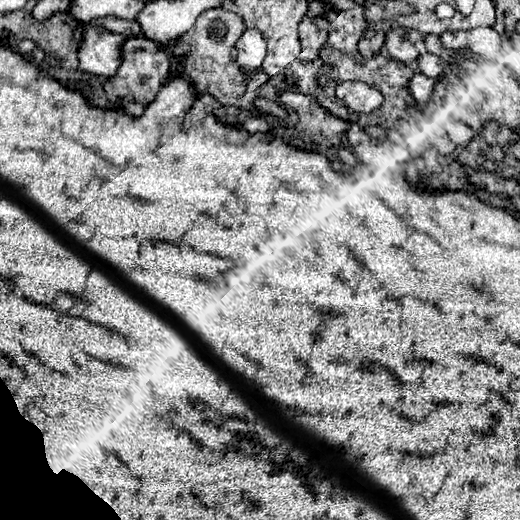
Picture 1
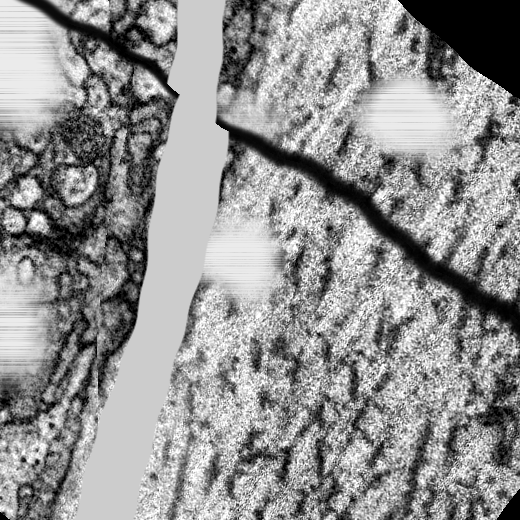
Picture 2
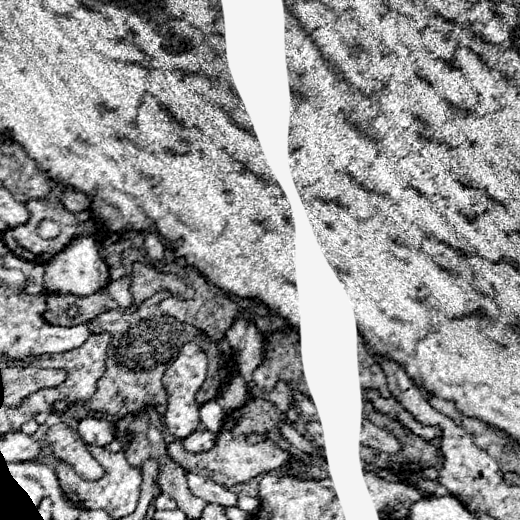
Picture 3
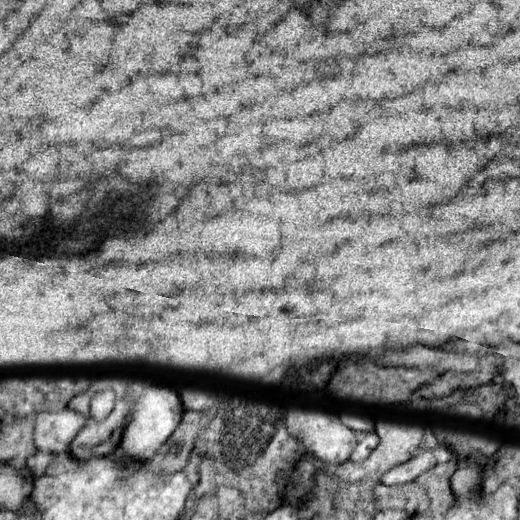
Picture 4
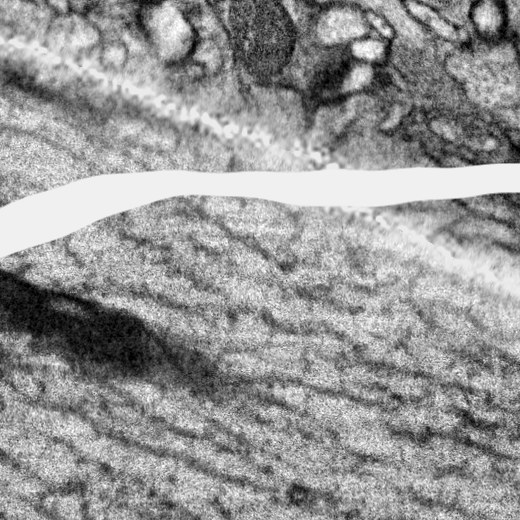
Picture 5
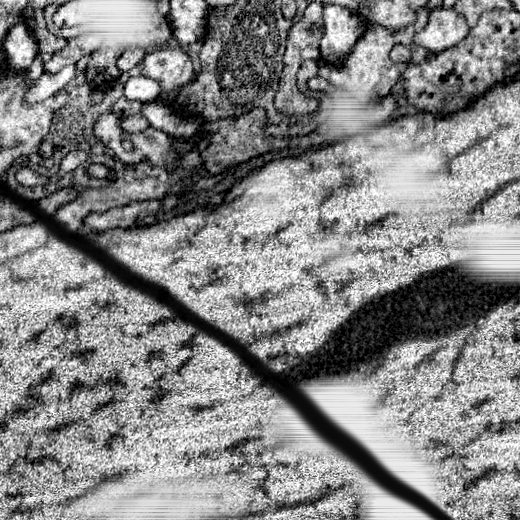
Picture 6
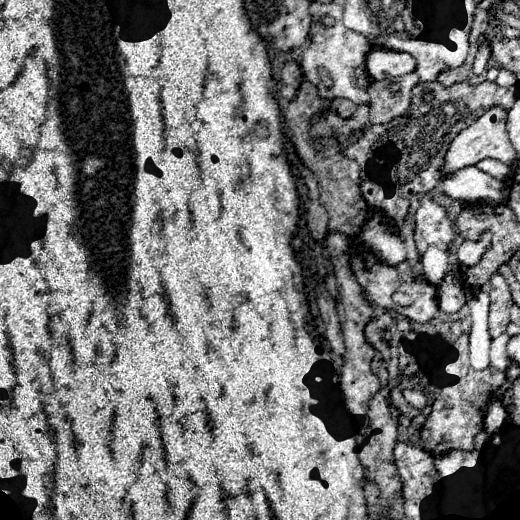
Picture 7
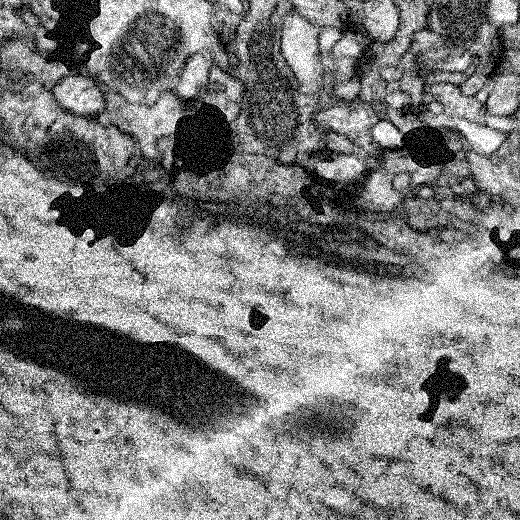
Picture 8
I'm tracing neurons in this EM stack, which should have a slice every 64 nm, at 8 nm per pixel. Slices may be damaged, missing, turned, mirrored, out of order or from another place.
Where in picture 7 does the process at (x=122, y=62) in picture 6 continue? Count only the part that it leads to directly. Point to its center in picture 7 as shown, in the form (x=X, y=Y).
(x=469, y=255)

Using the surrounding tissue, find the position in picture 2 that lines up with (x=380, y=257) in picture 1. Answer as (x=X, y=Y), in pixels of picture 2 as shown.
(x=242, y=343)

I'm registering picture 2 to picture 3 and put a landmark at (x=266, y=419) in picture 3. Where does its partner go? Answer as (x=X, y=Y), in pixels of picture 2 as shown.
(x=46, y=278)

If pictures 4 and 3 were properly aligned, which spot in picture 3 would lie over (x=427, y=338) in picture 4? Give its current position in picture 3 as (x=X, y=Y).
(x=412, y=366)

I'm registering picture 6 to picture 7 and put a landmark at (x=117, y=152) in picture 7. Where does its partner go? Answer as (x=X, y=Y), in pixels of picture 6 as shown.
(x=393, y=306)

